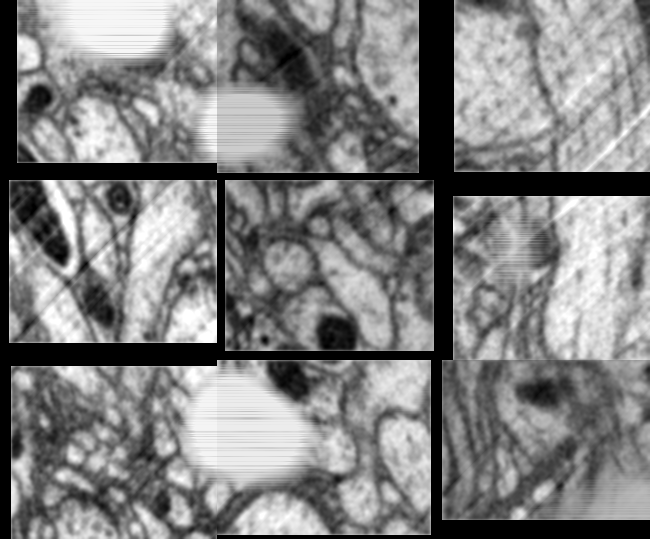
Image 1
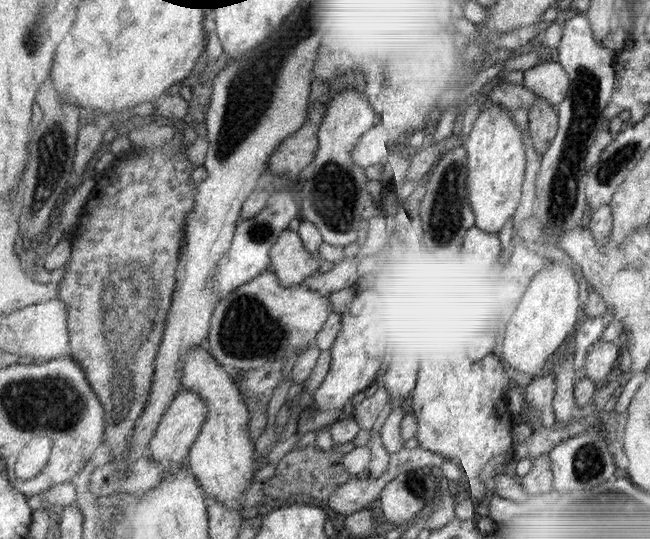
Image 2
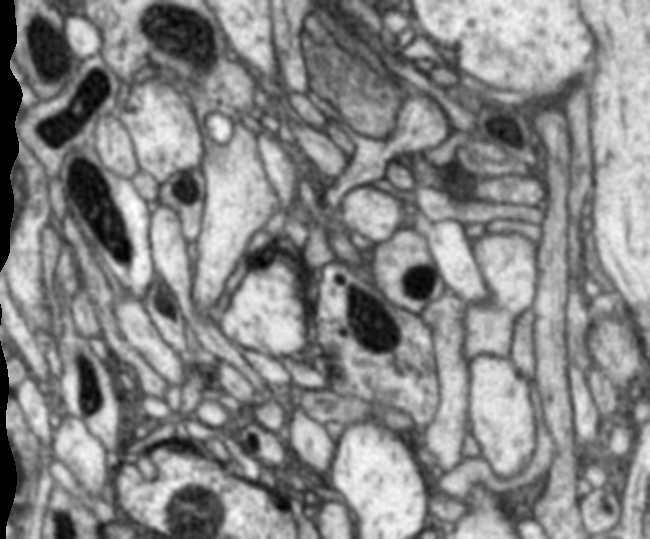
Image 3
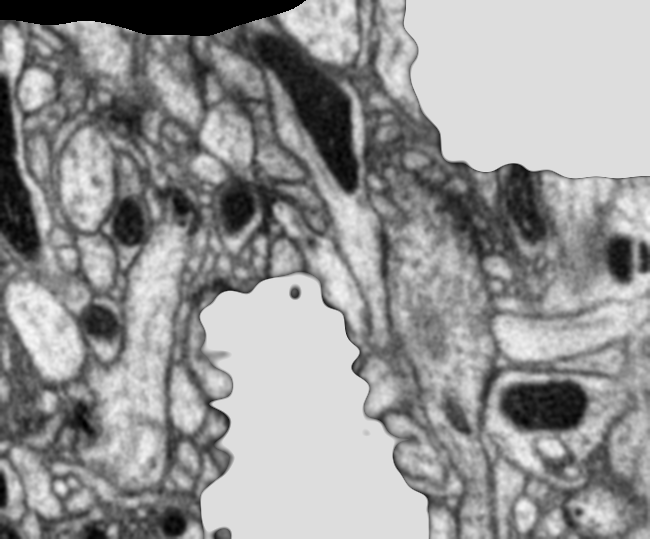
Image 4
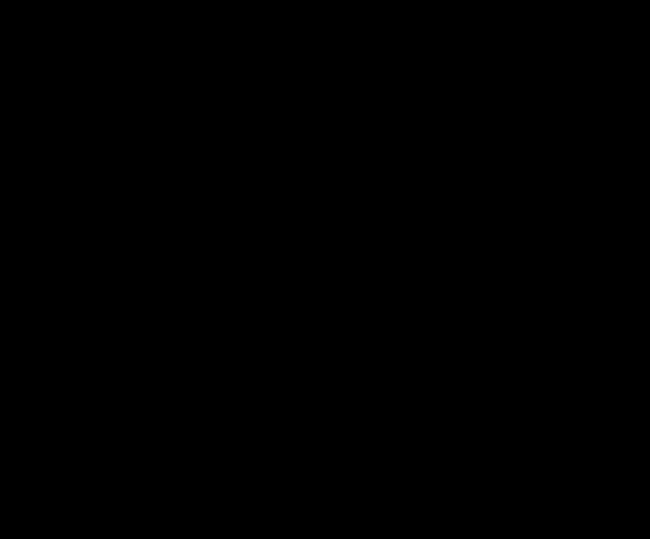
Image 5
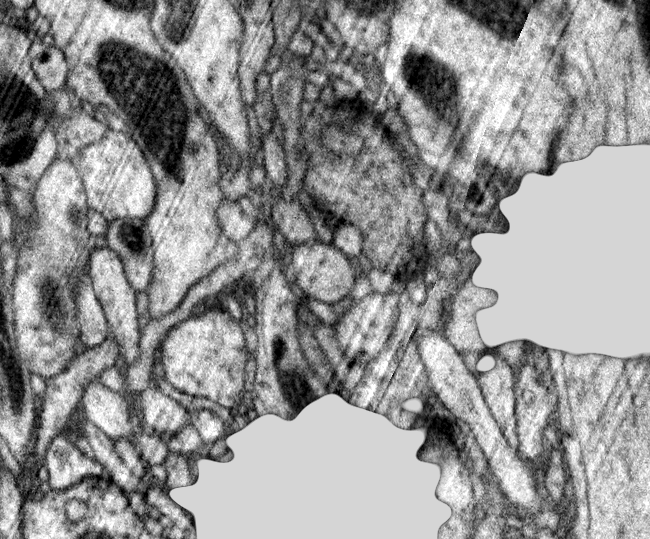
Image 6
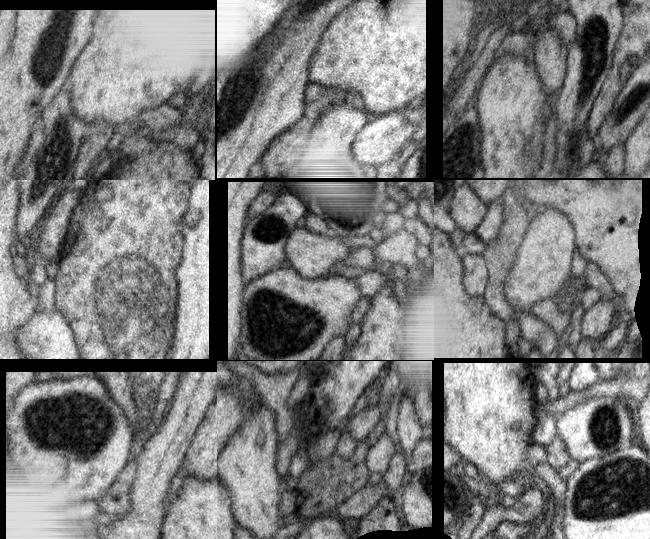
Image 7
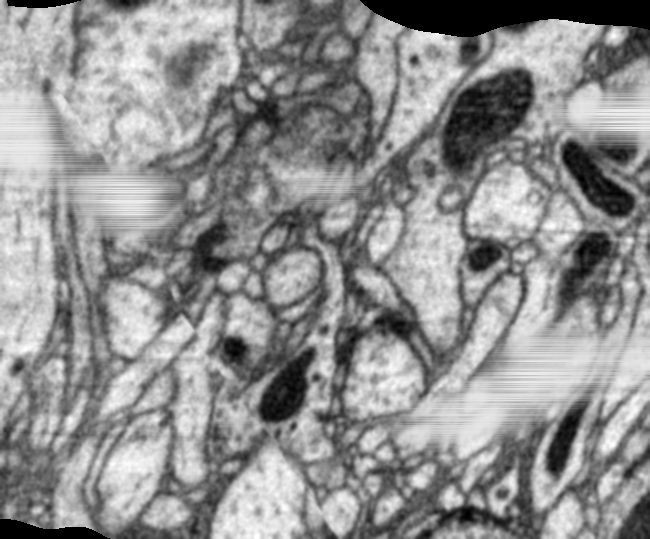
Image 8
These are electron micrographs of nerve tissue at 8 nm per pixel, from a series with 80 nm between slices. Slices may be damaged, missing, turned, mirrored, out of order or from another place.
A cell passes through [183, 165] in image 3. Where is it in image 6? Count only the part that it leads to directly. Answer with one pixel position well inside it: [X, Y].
[117, 183]

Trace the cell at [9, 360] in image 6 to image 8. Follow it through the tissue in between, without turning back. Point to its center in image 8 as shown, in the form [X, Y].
[560, 456]

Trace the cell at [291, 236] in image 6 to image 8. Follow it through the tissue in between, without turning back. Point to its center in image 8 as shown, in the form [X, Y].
[335, 222]

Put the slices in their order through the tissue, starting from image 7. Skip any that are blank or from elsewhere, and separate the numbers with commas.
7, 2, 4, 1, 3, 8, 6

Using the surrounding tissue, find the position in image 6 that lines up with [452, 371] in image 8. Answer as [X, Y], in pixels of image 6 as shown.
[140, 347]

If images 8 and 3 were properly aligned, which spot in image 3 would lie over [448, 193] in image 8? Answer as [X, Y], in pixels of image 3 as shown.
[219, 122]

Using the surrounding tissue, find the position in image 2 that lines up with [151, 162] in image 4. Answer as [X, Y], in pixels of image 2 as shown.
[426, 164]

